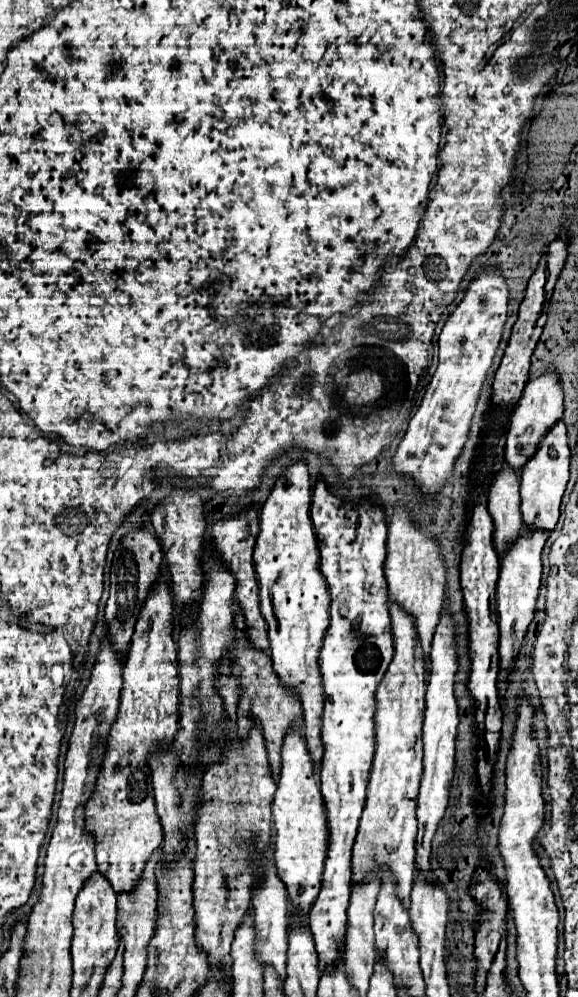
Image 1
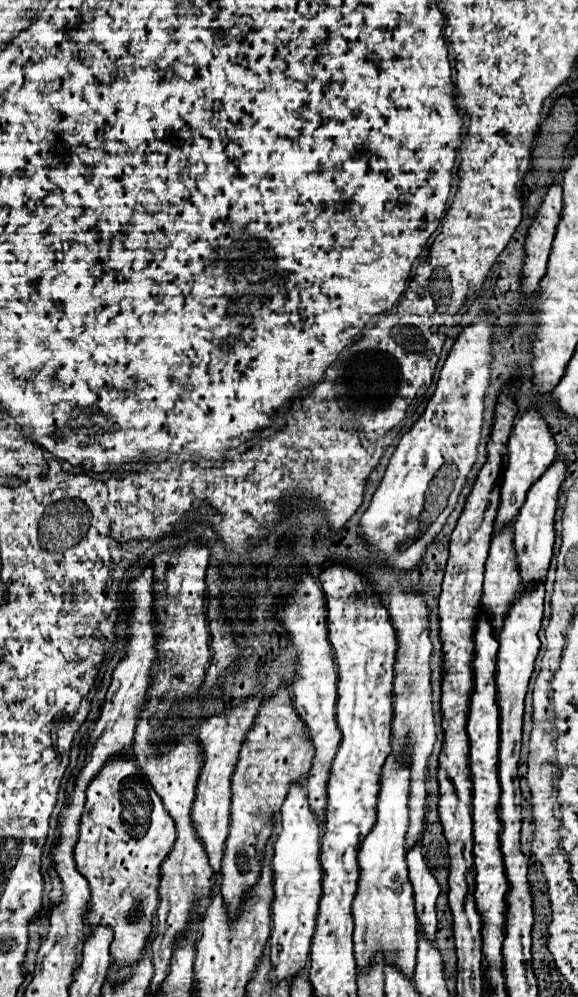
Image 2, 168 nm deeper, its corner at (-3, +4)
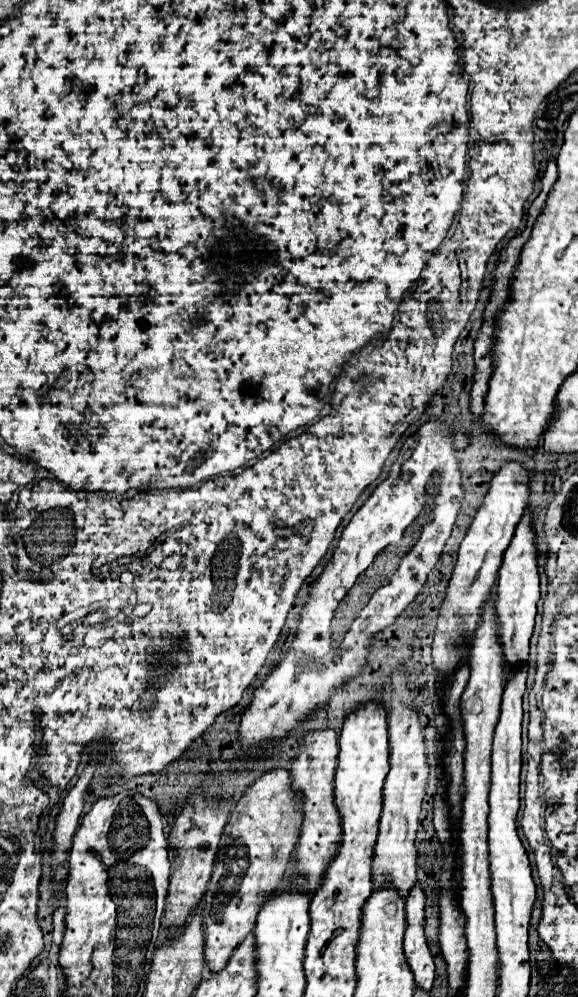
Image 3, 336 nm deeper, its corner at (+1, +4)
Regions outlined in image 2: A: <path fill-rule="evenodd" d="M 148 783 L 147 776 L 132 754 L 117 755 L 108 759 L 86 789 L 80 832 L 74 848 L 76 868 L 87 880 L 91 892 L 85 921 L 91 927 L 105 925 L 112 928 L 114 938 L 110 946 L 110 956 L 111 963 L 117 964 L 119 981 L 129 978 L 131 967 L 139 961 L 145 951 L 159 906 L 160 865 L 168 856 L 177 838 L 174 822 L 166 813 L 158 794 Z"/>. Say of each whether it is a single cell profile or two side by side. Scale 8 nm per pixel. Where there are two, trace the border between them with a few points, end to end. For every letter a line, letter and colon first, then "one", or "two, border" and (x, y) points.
A: one

